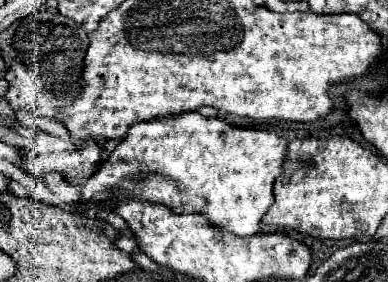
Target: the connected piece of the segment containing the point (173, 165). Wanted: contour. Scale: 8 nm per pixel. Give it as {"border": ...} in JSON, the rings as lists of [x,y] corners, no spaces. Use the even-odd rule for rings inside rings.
{"border":[[[198,111],[178,117],[144,121],[130,127],[120,147],[106,155],[106,161],[82,189],[82,201],[112,209],[122,201],[150,201],[170,205],[178,213],[202,213],[214,229],[240,237],[256,235],[260,219],[274,203],[272,185],[282,173],[288,141],[276,133],[230,125],[222,119],[206,119]],[[94,193],[108,193],[110,199],[92,201]]]}

